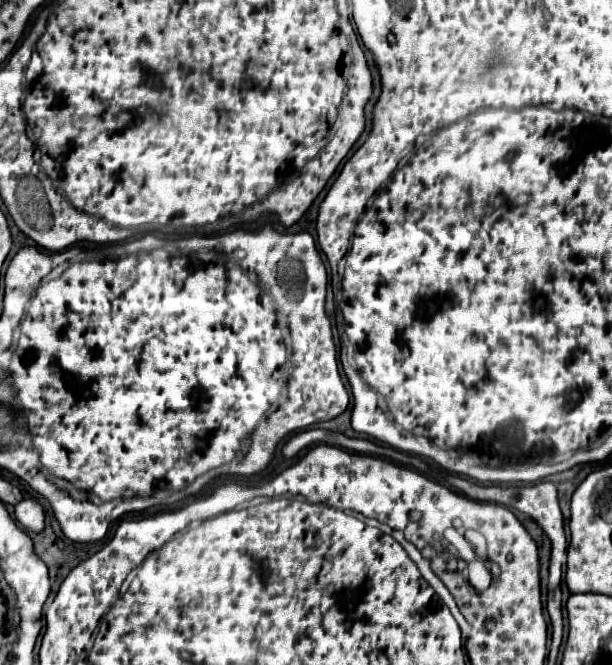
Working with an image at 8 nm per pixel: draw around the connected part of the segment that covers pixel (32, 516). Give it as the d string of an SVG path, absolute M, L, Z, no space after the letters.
M23 499L15 505L15 519L27 529L27 531L43 531L45 527L45 515L43 507L35 499Z

